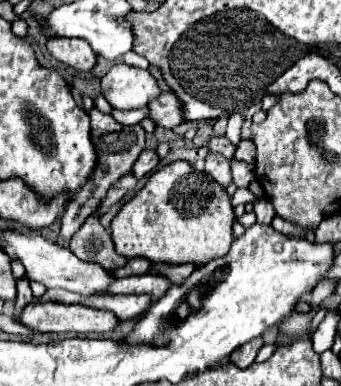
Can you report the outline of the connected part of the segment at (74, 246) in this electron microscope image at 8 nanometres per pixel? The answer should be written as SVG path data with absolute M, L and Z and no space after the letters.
M93 212L79 228L79 232L73 234L69 248L78 258L83 258L85 262L97 262L105 270L111 270L111 272L125 266L127 262L127 258L115 252L111 236L99 222L99 212Z

